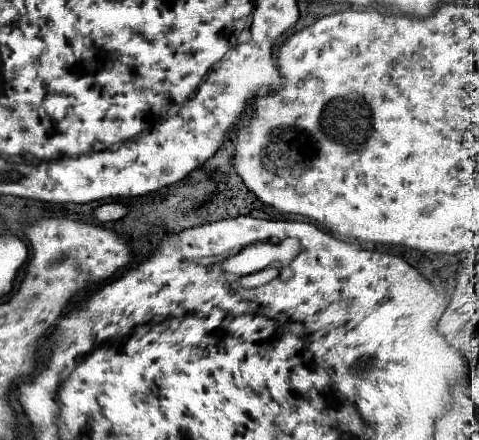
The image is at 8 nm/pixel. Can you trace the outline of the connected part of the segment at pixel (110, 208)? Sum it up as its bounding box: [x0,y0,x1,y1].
[94,203,126,223]

